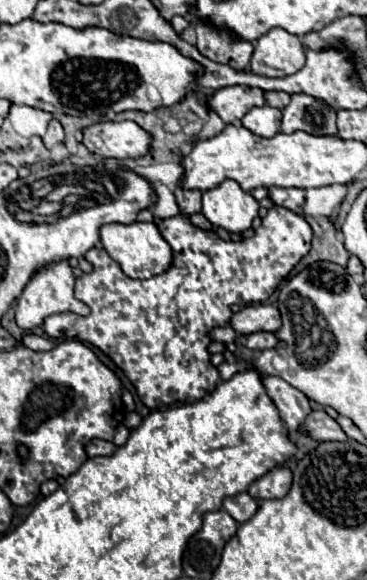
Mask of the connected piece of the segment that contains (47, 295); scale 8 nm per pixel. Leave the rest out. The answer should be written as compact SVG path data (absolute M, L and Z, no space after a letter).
M68 261L62 263L48 263L42 271L34 273L34 279L24 287L22 295L16 299L16 323L22 329L34 329L42 325L42 321L52 313L74 311L74 313L88 313L88 307L74 299L74 275Z

